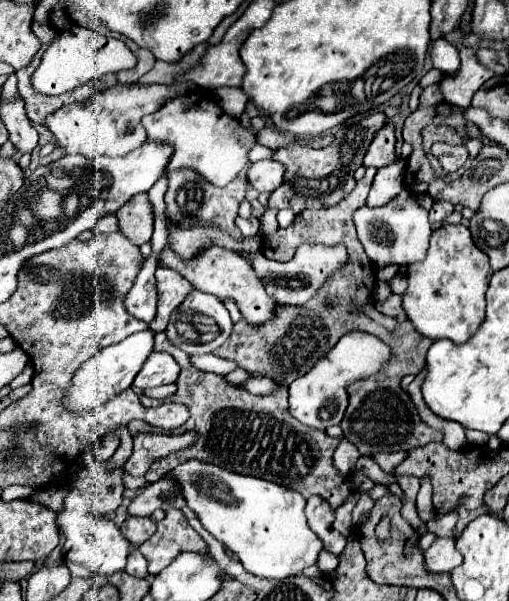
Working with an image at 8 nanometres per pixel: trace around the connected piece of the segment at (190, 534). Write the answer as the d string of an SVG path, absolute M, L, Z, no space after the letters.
M168 509L166 517L158 523L158 531L138 549L148 561L150 575L158 575L184 551L192 551L192 553L206 551L208 553L208 545L188 525L186 517L178 509Z

